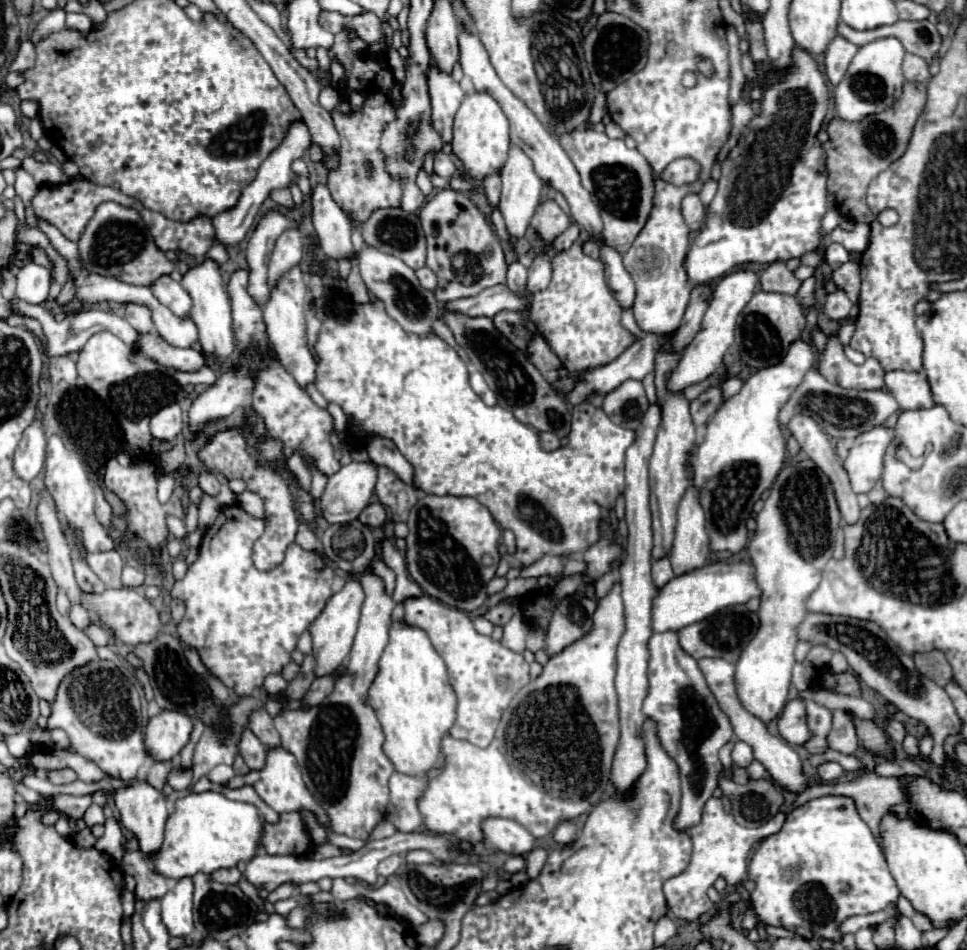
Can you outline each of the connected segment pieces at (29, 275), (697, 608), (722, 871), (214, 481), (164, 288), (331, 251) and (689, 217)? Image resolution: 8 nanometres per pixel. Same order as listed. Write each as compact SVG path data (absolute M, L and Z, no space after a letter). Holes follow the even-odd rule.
M32 262L20 268L16 288L30 288L30 304L42 304L50 292L50 278L50 268Z
M714 562L694 572L676 576L658 592L652 604L652 630L654 632L680 630L688 624L704 620L706 616L712 616L722 608L734 604L746 604L754 596L760 596L760 590L756 586L754 568L750 562L736 562L736 564Z
M712 796L702 808L700 824L696 824L694 828L688 830L688 834L692 836L692 844L694 844L692 866L688 866L680 876L666 880L666 884L664 884L664 894L666 894L666 900L668 900L670 912L680 920L688 920L688 922L698 920L714 908L714 904L710 902L710 898L706 894L708 894L708 888L720 876L726 880L728 886L740 886L746 880L748 856L750 856L752 846L756 846L760 840L764 840L770 834L780 830L782 822L778 822L778 818L782 818L782 814L772 818L772 822L768 822L764 826L758 826L756 830L748 830L744 826L738 826L732 814L726 814L724 804L722 804L720 798ZM710 812L712 812L712 822L708 822Z
M204 472L204 474L200 474L200 476L198 476L198 484L200 484L200 488L202 488L206 494L210 494L210 496L216 496L216 494L220 492L220 480L218 480L218 476L216 476L214 472Z
M160 276L158 280L154 280L154 284L150 284L150 290L154 292L154 296L168 306L176 316L188 316L190 308L192 308L192 300L186 294L186 290L172 280L170 276Z
M316 184L310 194L310 218L316 228L324 256L340 262L354 258L350 220L332 200L326 184Z
M688 194L684 200L682 200L682 214L684 214L684 220L686 224L696 232L702 228L704 224L704 216L706 216L706 208L702 206L700 198L696 194Z

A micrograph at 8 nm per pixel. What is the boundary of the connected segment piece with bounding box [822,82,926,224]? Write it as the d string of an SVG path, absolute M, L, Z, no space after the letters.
M906 82L902 96L896 100L892 112L880 112L878 116L866 116L866 120L848 122L842 118L830 120L826 132L828 142L822 144L826 152L826 188L834 196L840 214L856 224L870 224L876 216L866 206L866 190L872 178L884 172L892 162L896 162L904 152L912 136L912 128L926 104L926 84Z

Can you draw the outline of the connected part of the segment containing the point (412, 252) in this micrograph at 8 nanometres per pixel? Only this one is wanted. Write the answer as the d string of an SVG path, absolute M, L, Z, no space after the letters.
M400 208L376 210L368 218L368 228L366 228L366 224L362 226L362 238L364 238L364 244L370 244L372 248L378 248L386 254L398 256L412 270L422 268L426 262L426 236L424 236L424 230L420 226L420 218L416 214L404 212Z

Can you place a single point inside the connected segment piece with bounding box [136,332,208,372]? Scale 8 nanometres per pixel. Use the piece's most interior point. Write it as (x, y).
(153, 346)

